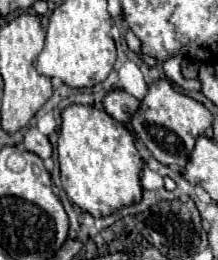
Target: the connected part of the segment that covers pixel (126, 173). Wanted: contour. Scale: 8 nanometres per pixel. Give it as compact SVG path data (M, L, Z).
M68 106L62 112L58 162L62 188L70 202L94 218L108 216L142 200L140 170L144 162L134 144L134 136L104 110L94 106Z

